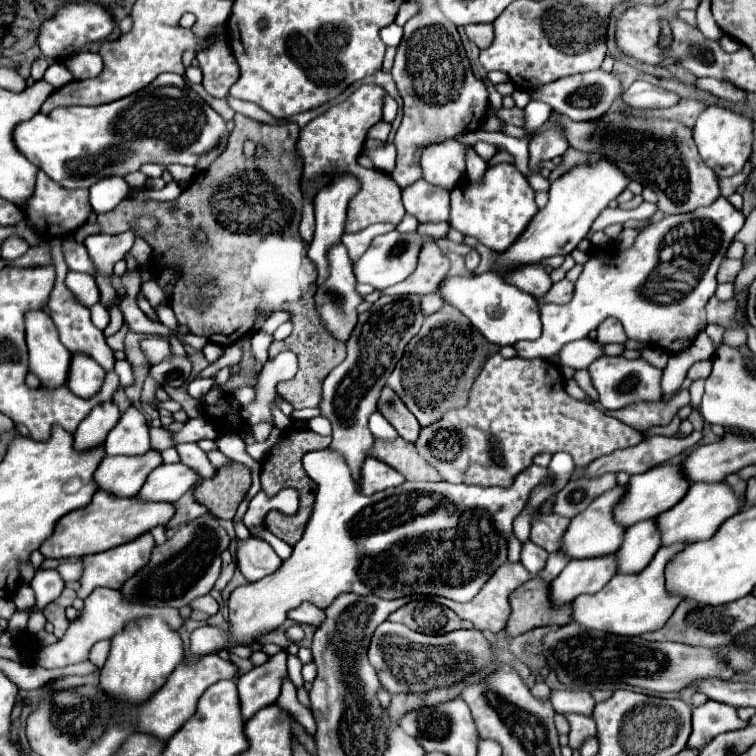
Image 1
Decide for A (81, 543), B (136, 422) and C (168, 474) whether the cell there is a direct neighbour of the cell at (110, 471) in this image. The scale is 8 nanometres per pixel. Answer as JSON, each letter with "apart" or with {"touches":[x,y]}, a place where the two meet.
{"A":{"touches":[115,495]},"B":{"touches":[127,455]},"C":{"touches":[147,477]}}

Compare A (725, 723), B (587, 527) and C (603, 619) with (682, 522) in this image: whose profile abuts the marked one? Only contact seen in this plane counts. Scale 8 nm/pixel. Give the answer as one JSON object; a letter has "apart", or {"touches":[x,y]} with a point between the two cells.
{"A":"apart","B":"apart","C":{"touches":[672,544]}}

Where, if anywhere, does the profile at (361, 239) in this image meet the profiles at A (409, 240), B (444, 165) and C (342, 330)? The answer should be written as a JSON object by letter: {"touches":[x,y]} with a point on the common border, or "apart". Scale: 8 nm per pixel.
{"A":{"touches":[371,243]},"B":"apart","C":{"touches":[347,253]}}

